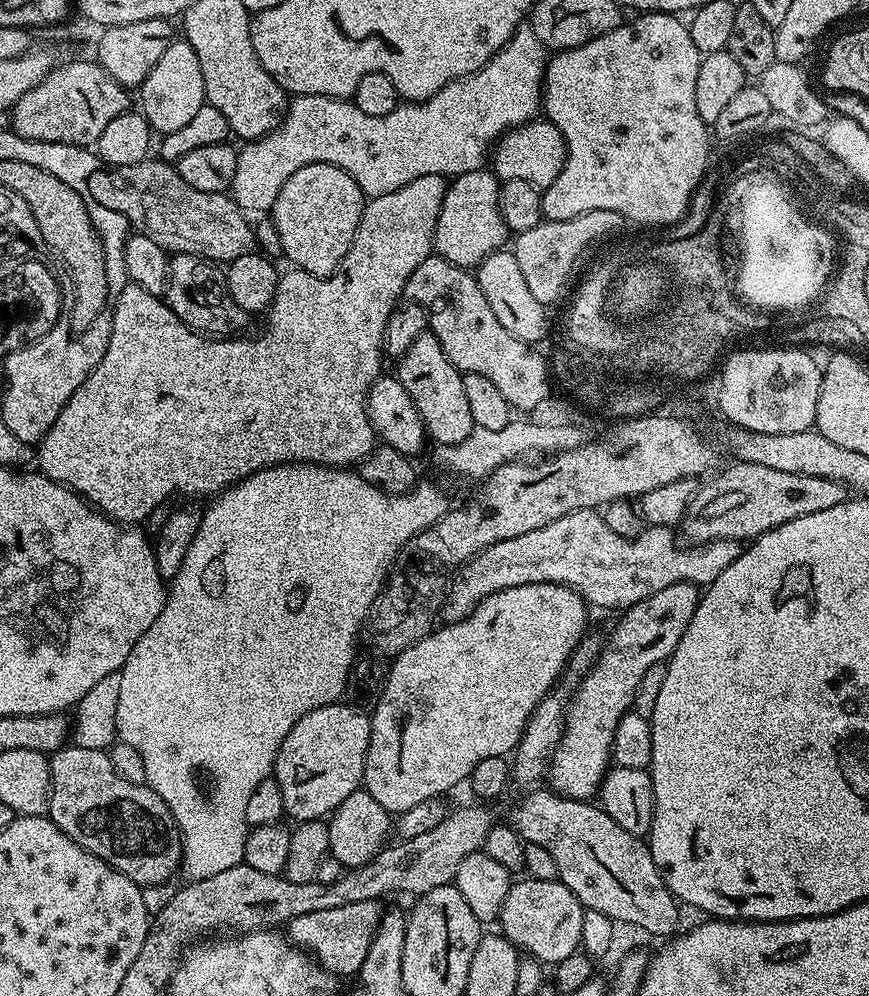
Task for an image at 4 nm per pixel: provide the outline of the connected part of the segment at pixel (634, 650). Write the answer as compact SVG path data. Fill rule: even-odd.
M675 584L666 586L666 590L658 590L650 598L632 605L623 613L624 616L616 624L612 632L612 641L607 641L606 647L601 651L596 664L583 677L582 683L575 689L576 697L570 700L570 707L566 712L566 727L564 738L560 741L556 755L550 764L551 787L559 795L567 796L569 800L591 801L597 795L600 782L610 767L612 755L612 739L618 730L620 719L630 712L633 707L636 691L650 666L664 664L672 655L674 646L686 634L686 626L690 626L690 618L694 618L694 610L700 605L701 589L694 584Z

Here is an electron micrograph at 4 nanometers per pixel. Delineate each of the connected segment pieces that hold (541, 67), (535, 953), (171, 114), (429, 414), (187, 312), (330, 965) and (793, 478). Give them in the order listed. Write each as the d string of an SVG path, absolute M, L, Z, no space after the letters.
M518 30L477 72L452 80L428 100L401 103L400 107L385 116L367 116L358 110L355 102L334 96L293 99L287 105L279 128L259 140L247 141L244 148L239 149L238 170L234 172L230 195L245 213L267 213L278 198L278 190L286 186L286 178L290 178L294 170L302 170L302 166L311 164L336 164L352 175L368 198L390 194L390 190L398 190L414 182L414 178L422 178L426 174L455 178L464 172L473 172L489 163L490 149L505 132L537 119L542 108L545 77L544 45L537 41L531 30Z
M517 879L513 883L506 894L506 902L502 902L502 910L498 917L499 931L531 959L540 961L544 966L555 966L562 962L562 958L570 958L570 954L574 954L580 948L582 918L586 909L559 879L523 879Z
M176 38L165 47L162 58L154 62L154 70L144 79L138 89L139 107L144 117L157 133L163 134L186 126L200 107L206 103L204 99L204 83L202 82L202 66L198 64L198 54L194 46L190 46L183 38Z
M430 330L414 338L414 346L404 356L399 357L400 364L394 369L396 379L402 382L406 394L420 411L425 433L432 436L440 446L451 446L462 442L472 433L473 422L470 418L470 405L466 399L466 386L460 369L453 366L450 358L442 350L438 338Z
M175 253L168 262L168 286L166 303L174 315L188 328L212 338L232 338L247 326L250 314L234 302L228 289L228 278L211 260Z
M367 900L350 902L350 906L338 906L334 910L314 910L314 914L302 914L302 918L294 918L287 924L287 939L325 972L330 972L337 978L355 977L362 962L366 962L366 954L376 936L376 929L380 926L380 906L380 900Z
M732 462L725 472L719 472L715 473L717 476L709 484L701 483L697 487L694 498L688 509L684 511L678 532L685 545L709 544L715 540L751 542L762 533L782 526L794 518L802 518L806 514L818 514L818 510L830 510L844 503L850 496L849 489L843 484L830 478L814 478L814 474L785 474L783 470L770 470L770 466L739 462Z

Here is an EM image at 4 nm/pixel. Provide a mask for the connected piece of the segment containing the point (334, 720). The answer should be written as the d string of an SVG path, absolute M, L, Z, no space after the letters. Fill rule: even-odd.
M344 702L319 707L299 719L283 740L273 768L273 777L282 790L285 815L290 818L292 816L296 822L323 819L331 815L350 794L356 792L363 783L371 733L371 717L365 711Z

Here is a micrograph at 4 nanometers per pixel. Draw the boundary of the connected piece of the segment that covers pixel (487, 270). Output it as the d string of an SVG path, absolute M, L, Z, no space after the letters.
M497 250L485 256L475 269L474 275L482 294L486 294L486 302L490 302L490 310L494 310L498 322L514 334L514 338L526 341L527 344L539 345L539 340L548 332L548 316L546 306L534 298L528 289L526 277L518 266L518 258L510 250Z

